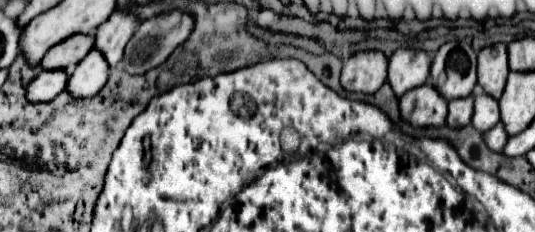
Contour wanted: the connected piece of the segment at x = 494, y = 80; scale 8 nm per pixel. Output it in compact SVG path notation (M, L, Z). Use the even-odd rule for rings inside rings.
M498 42L486 46L478 54L478 82L486 90L486 94L500 98L506 86L508 76L508 50L506 44Z

